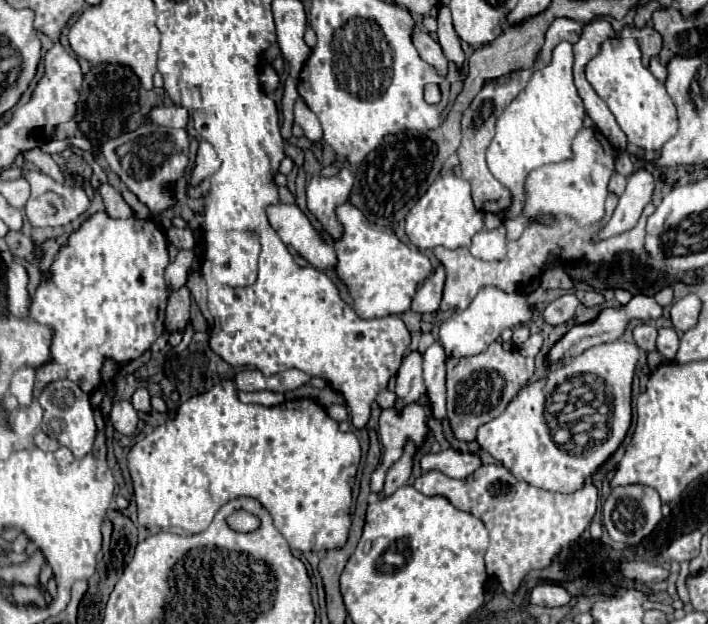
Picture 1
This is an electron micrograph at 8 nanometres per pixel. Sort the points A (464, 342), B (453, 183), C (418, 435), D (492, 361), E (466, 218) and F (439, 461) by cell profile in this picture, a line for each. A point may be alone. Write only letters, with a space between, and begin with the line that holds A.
A
B E
C
D
F

